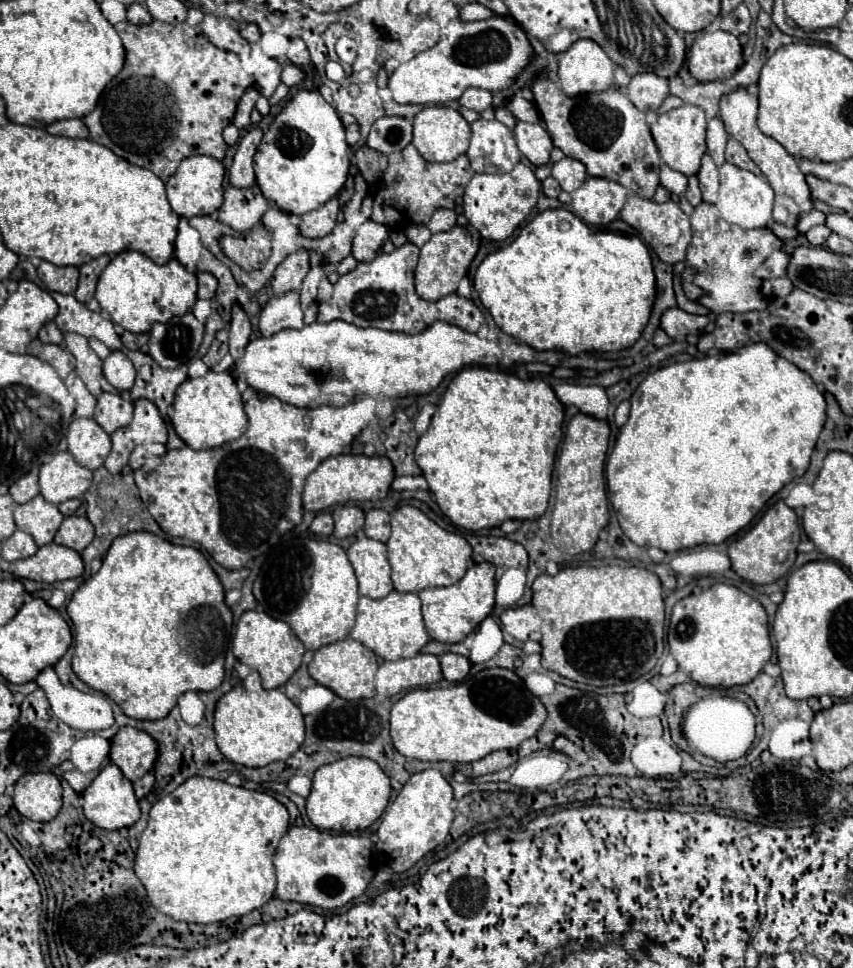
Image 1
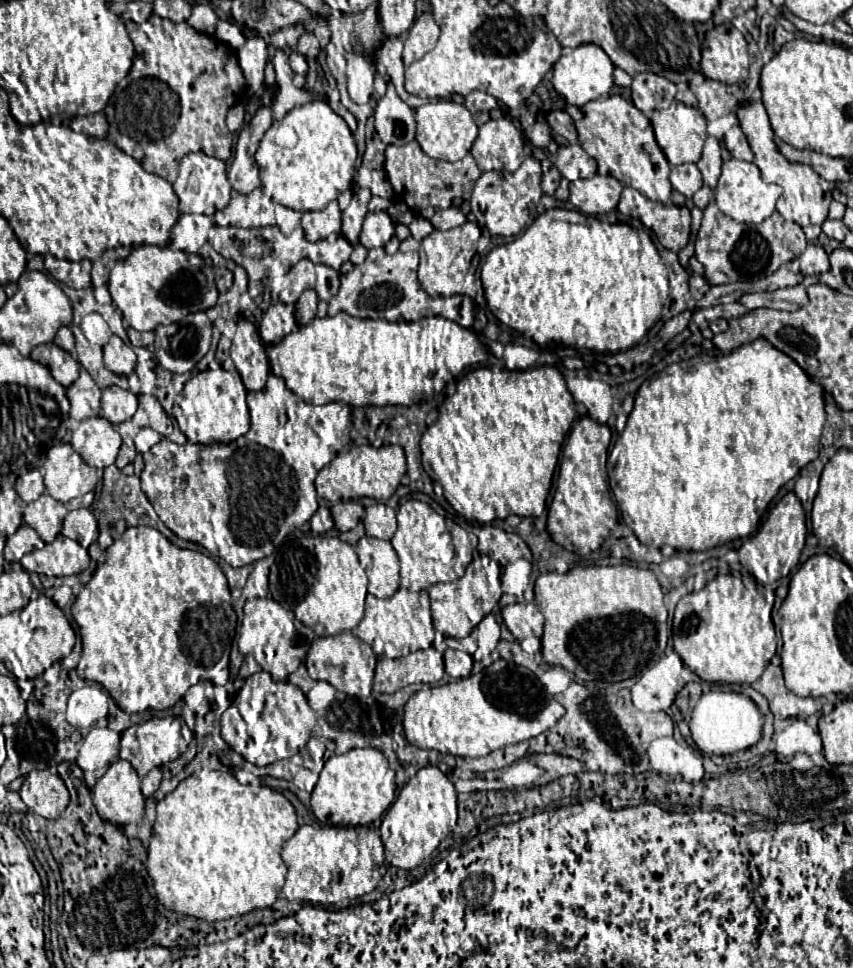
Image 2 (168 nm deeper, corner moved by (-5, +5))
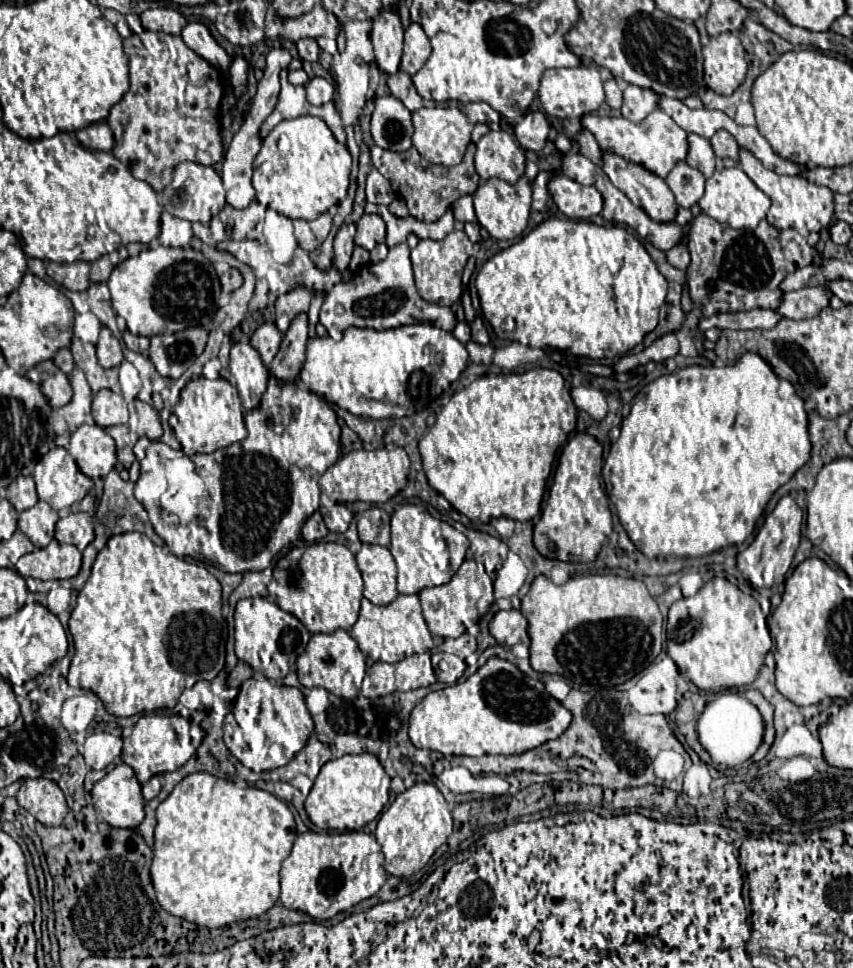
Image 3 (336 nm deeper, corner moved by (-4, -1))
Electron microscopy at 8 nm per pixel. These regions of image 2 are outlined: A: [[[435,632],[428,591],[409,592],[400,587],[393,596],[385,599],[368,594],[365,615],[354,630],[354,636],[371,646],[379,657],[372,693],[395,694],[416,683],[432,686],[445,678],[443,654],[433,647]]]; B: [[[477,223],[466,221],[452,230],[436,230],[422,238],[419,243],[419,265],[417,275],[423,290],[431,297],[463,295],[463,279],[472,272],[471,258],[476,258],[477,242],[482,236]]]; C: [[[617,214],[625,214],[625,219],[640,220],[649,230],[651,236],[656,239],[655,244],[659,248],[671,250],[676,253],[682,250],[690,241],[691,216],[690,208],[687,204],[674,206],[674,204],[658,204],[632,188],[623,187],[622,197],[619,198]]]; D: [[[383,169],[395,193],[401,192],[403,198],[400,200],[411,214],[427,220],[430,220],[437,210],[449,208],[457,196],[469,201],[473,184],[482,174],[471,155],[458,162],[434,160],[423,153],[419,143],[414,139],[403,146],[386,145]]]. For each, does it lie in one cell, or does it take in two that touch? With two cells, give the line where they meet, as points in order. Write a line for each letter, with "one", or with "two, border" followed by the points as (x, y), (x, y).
A: two, border (432, 647), (415, 650), (400, 657), (381, 656), (379, 658)
B: one
C: one
D: one

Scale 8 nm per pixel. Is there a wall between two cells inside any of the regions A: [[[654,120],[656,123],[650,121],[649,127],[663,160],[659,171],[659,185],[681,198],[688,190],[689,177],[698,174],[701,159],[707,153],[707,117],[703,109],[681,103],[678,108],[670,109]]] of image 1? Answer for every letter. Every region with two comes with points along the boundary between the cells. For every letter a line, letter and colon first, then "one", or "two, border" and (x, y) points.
A: two, border (663, 164), (667, 164), (688, 177)

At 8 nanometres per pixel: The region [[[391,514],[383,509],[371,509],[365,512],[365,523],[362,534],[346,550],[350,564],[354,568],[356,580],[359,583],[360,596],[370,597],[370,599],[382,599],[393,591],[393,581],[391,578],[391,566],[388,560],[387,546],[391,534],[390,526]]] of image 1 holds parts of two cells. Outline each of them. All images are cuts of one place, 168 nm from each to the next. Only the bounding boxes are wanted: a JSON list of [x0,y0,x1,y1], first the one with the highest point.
[[362,509,391,543],[346,534,393,599]]

